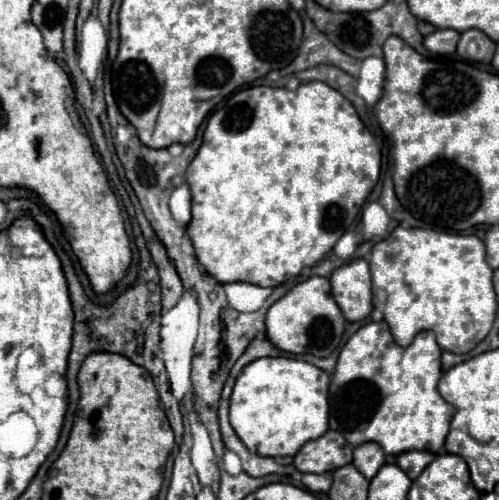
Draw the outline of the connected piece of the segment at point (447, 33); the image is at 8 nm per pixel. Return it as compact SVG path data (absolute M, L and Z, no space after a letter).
M435 30L433 34L425 36L425 48L433 54L453 54L459 42L459 32L457 30Z

